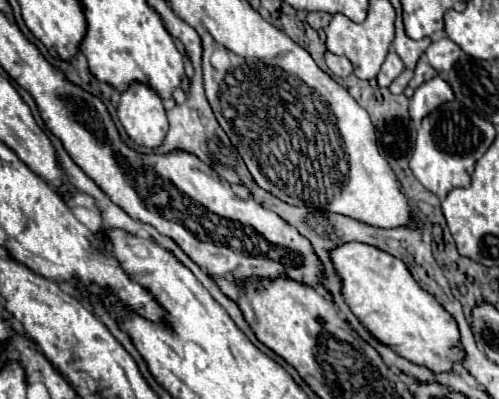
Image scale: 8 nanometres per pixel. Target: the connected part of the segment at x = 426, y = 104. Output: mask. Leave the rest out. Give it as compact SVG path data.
M433 78L425 84L421 84L409 104L409 114L411 120L415 124L419 124L423 120L423 116L427 116L431 110L435 110L439 104L453 100L453 90L449 88L449 84L443 78Z

